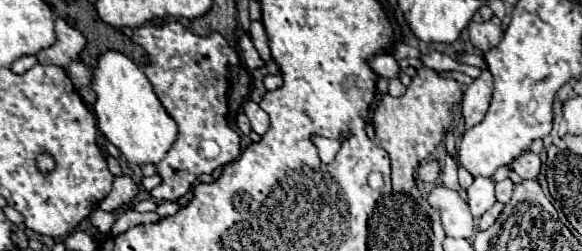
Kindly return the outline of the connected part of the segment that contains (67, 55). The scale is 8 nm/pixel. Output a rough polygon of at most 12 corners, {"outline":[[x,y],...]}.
{"outline":[[56,19],[52,47],[38,63],[68,67],[78,61],[86,37],[64,19]]}

